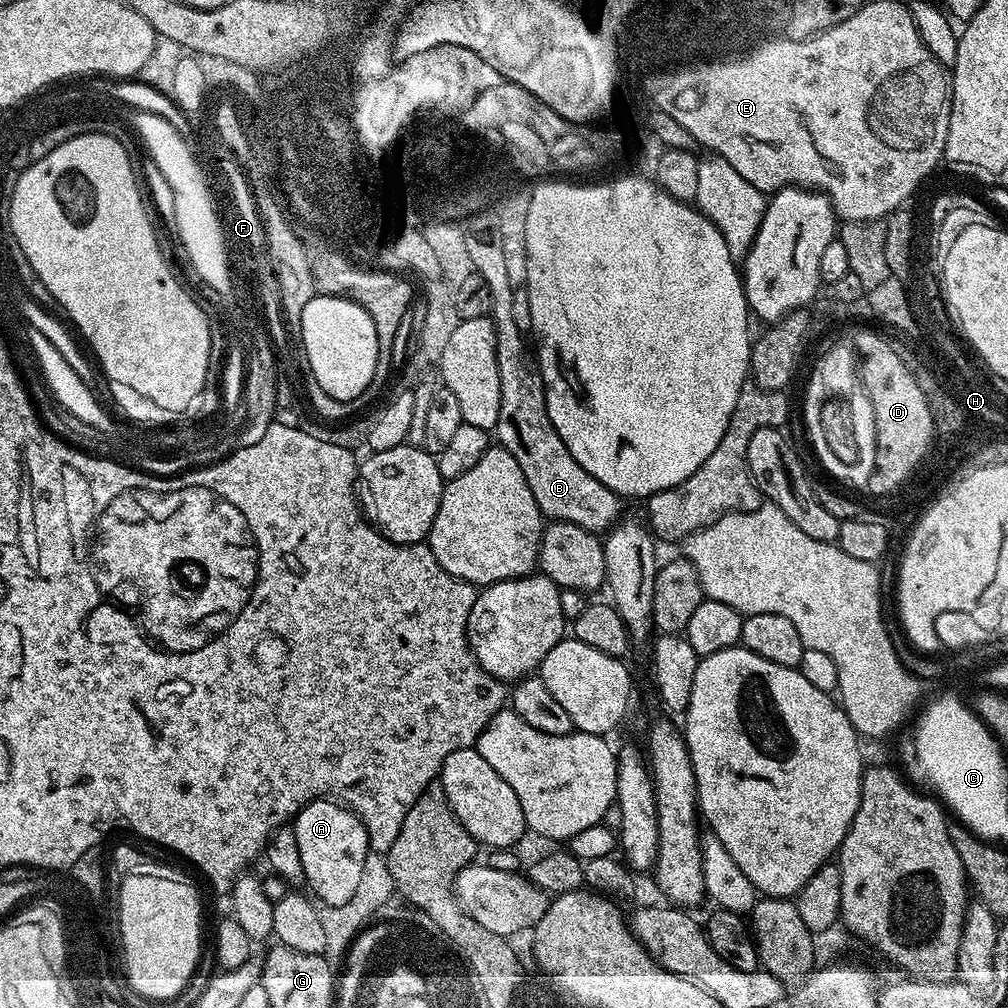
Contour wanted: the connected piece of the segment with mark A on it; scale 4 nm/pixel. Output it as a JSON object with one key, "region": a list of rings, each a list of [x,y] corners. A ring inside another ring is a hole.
{"region":[[[321,798],[301,808],[294,827],[298,854],[302,854],[304,878],[307,887],[312,887],[311,895],[321,905],[343,907],[353,897],[361,880],[362,866],[370,853],[366,826],[352,809],[331,798]]]}

